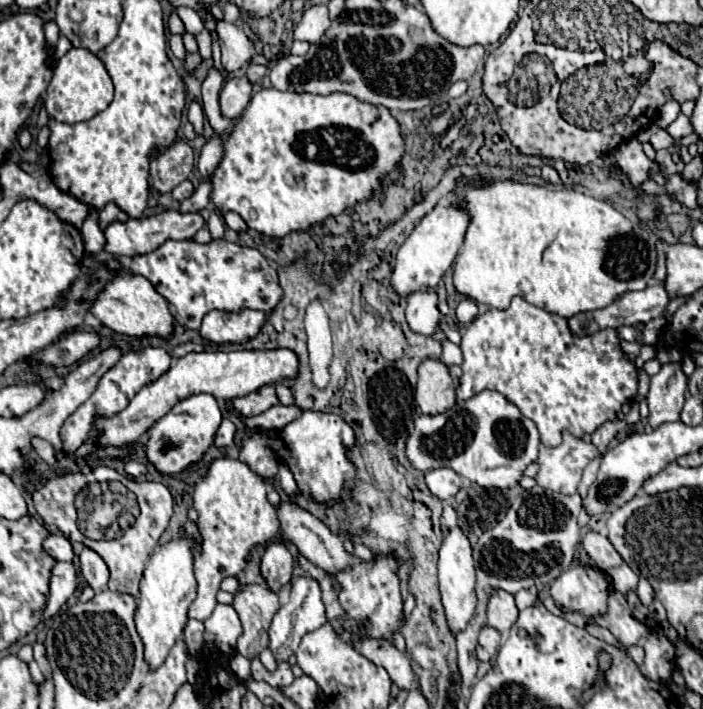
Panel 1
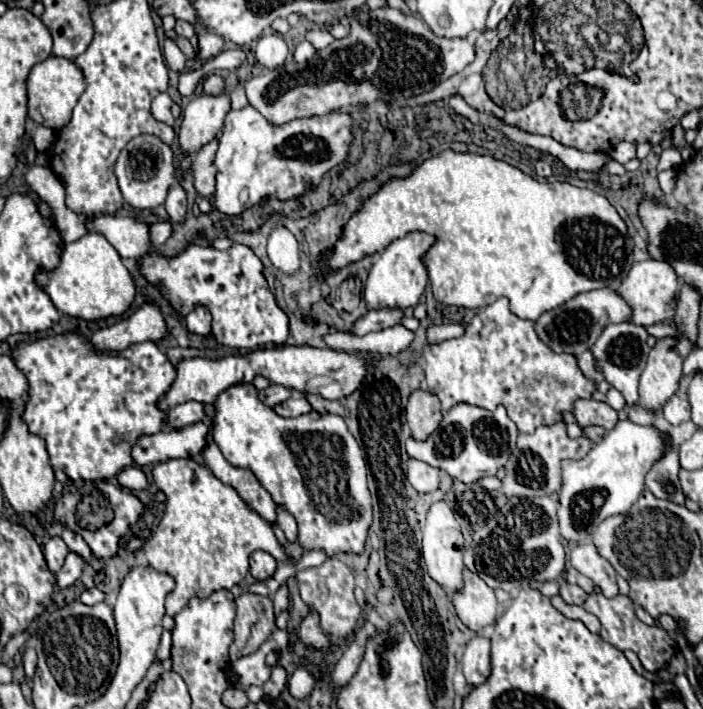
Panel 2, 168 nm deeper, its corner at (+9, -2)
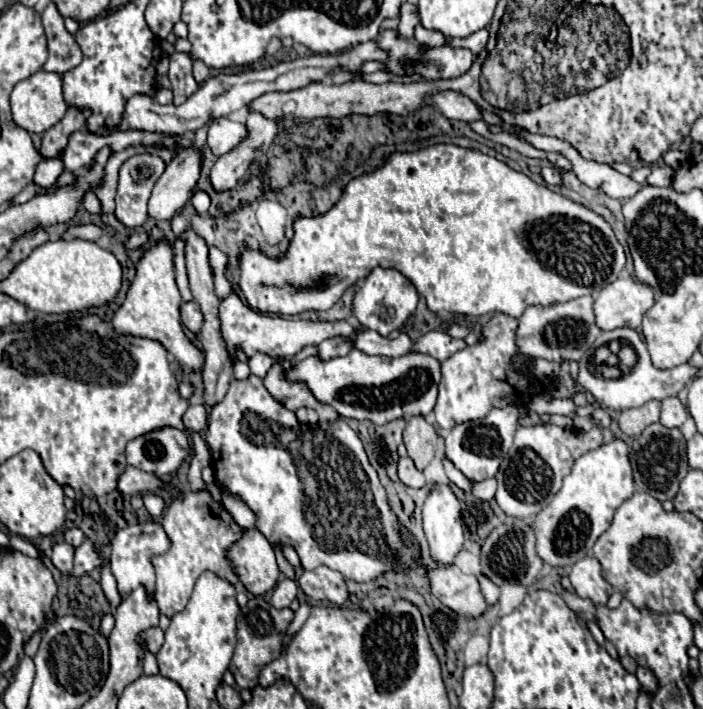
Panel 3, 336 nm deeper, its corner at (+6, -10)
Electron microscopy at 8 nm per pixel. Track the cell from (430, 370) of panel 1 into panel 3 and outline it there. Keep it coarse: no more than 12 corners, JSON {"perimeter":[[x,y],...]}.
{"perimeter":[[422,416],[408,420],[404,444],[418,470],[438,448],[438,434]]}

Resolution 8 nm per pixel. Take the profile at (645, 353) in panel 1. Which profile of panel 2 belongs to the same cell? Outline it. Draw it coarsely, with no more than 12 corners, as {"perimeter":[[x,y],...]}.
{"perimeter":[[611,388],[605,402],[616,411],[624,409],[626,402],[622,394]]}

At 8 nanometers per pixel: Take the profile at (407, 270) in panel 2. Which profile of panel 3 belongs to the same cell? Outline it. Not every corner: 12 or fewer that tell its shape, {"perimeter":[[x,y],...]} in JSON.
{"perimeter":[[374,268],[352,314],[388,336],[414,314],[418,292],[396,270]]}

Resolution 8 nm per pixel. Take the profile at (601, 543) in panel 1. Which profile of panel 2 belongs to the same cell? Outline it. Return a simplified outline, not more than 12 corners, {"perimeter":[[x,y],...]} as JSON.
{"perimeter":[[577,544],[571,564],[607,596],[619,596],[617,572],[595,544]]}

